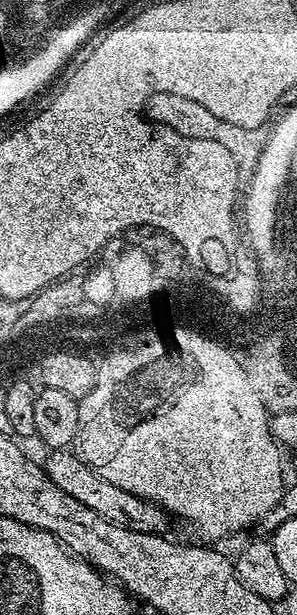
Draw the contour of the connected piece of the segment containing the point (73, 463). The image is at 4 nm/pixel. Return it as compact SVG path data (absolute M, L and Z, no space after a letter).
M71 449L48 450L46 456L48 459L43 459L42 465L50 480L54 480L54 484L58 484L62 492L74 496L74 500L86 504L86 508L98 512L98 516L103 516L105 520L110 520L110 524L122 524L122 528L147 534L169 533L170 515L158 503L146 500L142 496L134 496L134 492L126 492L126 488L118 488L118 484L110 484L110 480L102 480L102 476L91 470Z

